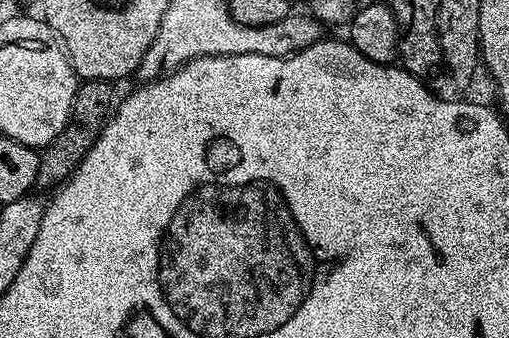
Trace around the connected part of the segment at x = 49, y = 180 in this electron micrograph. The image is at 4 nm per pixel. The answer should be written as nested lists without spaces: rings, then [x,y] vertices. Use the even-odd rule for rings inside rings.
[[[88,79],[79,86],[74,94],[74,104],[70,110],[70,120],[64,125],[64,129],[47,147],[41,148],[38,160],[37,186],[57,189],[74,174],[74,170],[82,163],[82,158],[90,152],[92,145],[100,137],[106,120],[112,114],[114,95],[110,92],[111,84],[105,79]],[[111,102],[111,103],[110,103]]]

